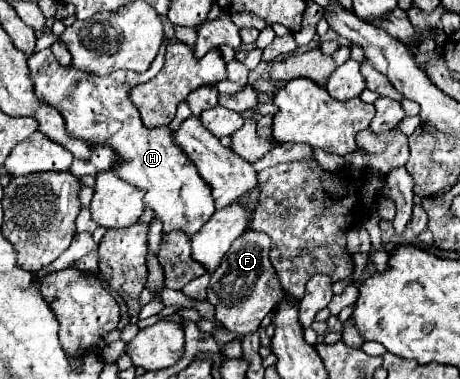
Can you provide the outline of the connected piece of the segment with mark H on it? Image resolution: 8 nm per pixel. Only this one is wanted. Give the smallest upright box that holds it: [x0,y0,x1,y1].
[27,41,215,236]

